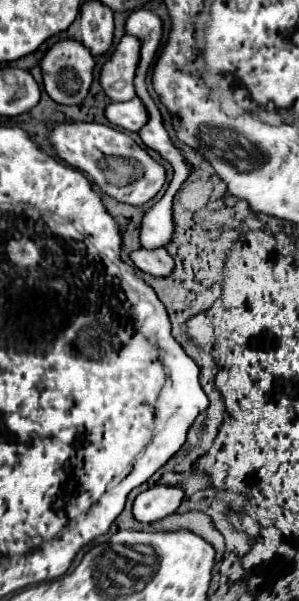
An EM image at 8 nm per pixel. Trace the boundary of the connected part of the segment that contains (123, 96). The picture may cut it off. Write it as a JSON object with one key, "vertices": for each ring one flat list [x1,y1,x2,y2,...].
{"vertices":[[123,35,115,45,111,59,103,65,99,83,111,101,129,101,135,97,133,77,139,63,139,39]]}

